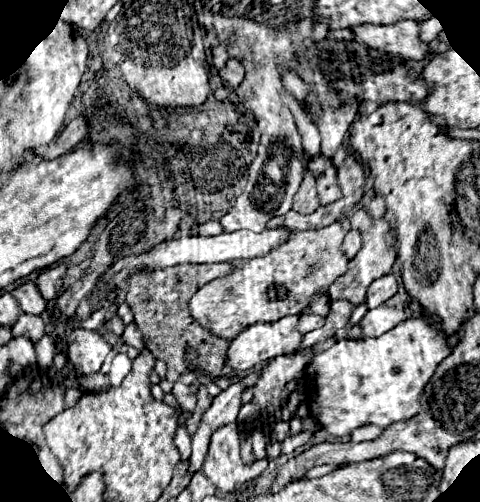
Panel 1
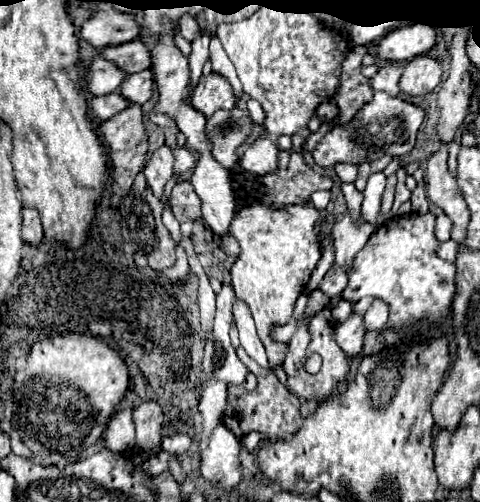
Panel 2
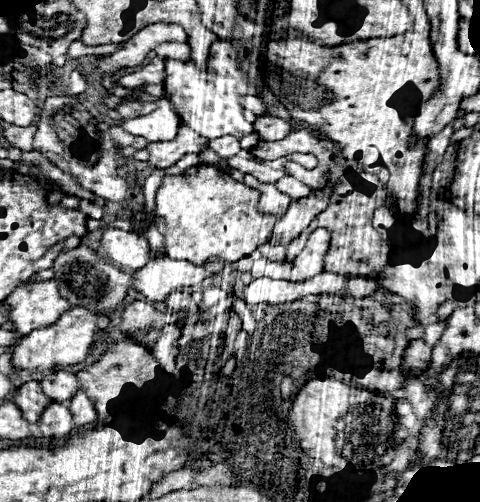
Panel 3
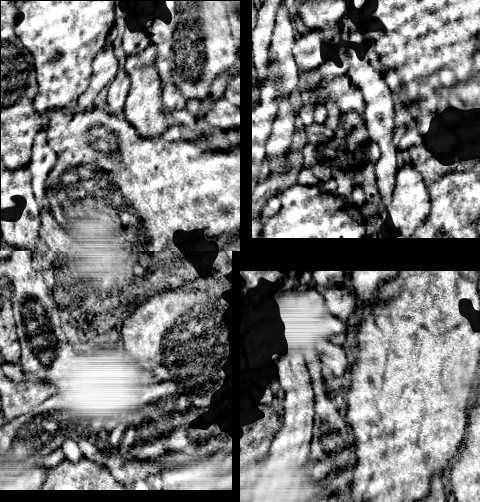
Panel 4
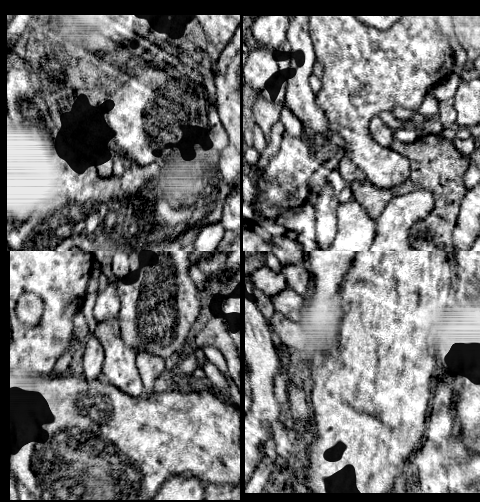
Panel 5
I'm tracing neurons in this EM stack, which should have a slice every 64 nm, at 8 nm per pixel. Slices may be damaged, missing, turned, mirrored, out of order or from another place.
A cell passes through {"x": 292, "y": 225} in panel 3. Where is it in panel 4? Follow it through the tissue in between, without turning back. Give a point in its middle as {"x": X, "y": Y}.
{"x": 289, "y": 454}

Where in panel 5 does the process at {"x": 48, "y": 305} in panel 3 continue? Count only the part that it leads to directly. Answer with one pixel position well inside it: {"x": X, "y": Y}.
{"x": 472, "y": 101}

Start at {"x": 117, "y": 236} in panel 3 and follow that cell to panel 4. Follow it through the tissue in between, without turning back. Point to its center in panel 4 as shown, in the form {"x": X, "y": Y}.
{"x": 420, "y": 28}

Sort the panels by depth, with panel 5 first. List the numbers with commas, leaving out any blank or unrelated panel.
5, 4, 1, 2, 3

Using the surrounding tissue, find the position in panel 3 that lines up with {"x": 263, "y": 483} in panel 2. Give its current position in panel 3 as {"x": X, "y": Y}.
{"x": 430, "y": 211}

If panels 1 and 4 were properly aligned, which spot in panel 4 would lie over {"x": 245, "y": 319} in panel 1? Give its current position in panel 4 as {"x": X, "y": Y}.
{"x": 437, "y": 204}

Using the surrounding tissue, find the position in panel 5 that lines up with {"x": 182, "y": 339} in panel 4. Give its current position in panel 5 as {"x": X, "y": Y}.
{"x": 162, "y": 111}

